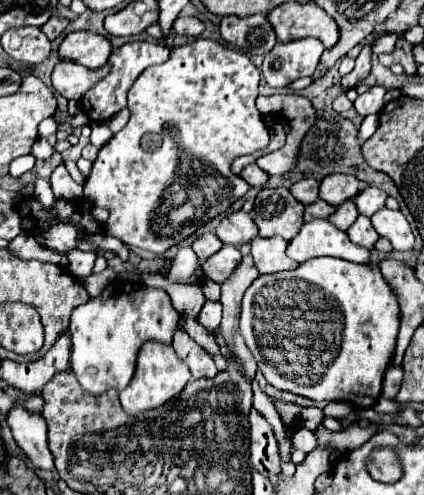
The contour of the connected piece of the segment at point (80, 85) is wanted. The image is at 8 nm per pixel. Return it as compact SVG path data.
M59 61L53 69L51 81L59 95L65 99L81 99L89 87L99 83L109 71L109 63L99 71L87 71L83 65L73 61Z

